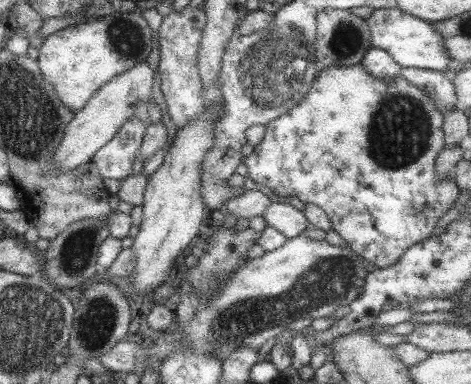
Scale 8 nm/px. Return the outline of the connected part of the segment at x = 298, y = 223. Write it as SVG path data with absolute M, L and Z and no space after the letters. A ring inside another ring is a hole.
M271 201L261 214L266 226L275 228L287 239L303 234L307 220L301 210L297 210L289 203Z

